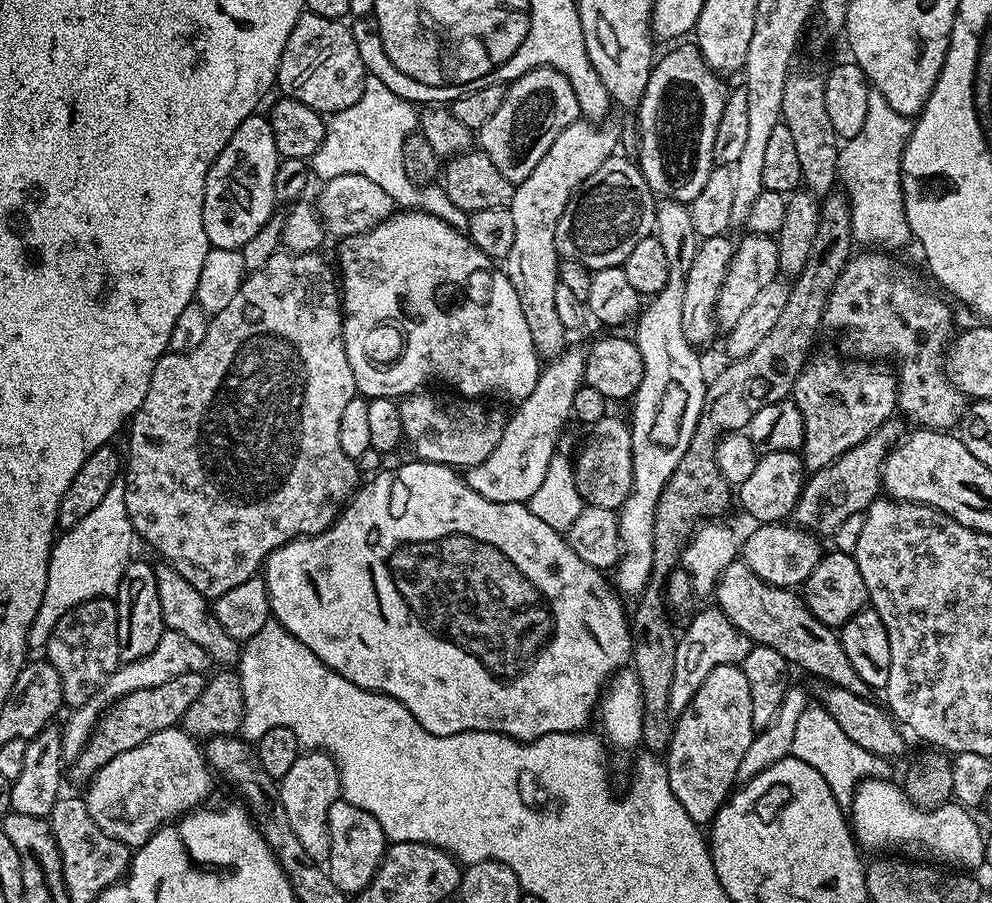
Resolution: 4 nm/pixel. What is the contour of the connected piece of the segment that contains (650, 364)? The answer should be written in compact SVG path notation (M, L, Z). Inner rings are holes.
M669 276L666 286L657 296L651 297L635 317L634 339L642 354L642 382L630 401L632 407L632 493L618 510L621 554L615 565L614 584L621 593L644 591L652 576L654 562L654 514L658 498L682 454L694 438L698 418L704 409L708 393L704 364L697 349L682 331L682 294L686 284L676 284ZM624 591L624 592L623 592Z

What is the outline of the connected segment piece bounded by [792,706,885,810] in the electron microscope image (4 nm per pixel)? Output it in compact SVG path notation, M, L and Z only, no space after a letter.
M809 706L802 710L802 718L798 718L798 726L794 729L792 755L806 762L806 766L814 766L814 770L826 778L830 794L834 794L840 807L845 810L851 809L858 785L866 779L879 777L885 764L881 757L862 750L858 742L850 742L850 738L846 738L846 734L838 727L838 722L834 722L823 706Z

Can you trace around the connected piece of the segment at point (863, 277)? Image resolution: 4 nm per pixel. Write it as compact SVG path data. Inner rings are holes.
M860 250L853 255L852 259L842 270L842 274L838 278L838 282L834 282L834 290L830 294L830 298L824 307L824 322L823 327L829 328L832 332L837 332L840 335L840 340L844 343L844 348L848 352L853 352L853 357L868 358L864 356L893 356L896 359L896 368L894 367L894 375L896 378L896 402L899 411L905 412L912 420L917 420L917 425L923 426L928 430L952 430L959 425L960 419L964 416L966 411L966 397L963 392L950 382L947 371L942 370L946 364L946 349L953 339L954 331L952 332L952 312L948 309L949 301L947 299L939 300L932 292L927 292L924 289L924 284L918 277L914 276L900 260L895 260L892 256L884 250Z

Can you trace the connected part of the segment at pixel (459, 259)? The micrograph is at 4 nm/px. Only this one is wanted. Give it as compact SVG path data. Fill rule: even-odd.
M396 210L388 219L374 226L369 232L357 236L346 236L339 241L340 264L338 276L342 281L342 307L344 310L344 341L346 356L350 358L350 370L354 370L354 382L359 395L373 400L374 398L403 398L419 392L425 386L432 386L437 380L440 384L449 384L457 388L464 398L488 398L484 396L505 396L511 402L525 400L534 390L540 377L541 357L536 354L534 338L530 338L530 326L526 326L526 318L522 314L522 302L518 302L518 294L510 282L507 271L497 266L482 250L474 246L461 229L442 222L434 214L426 214L419 210Z

